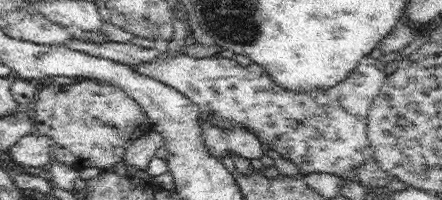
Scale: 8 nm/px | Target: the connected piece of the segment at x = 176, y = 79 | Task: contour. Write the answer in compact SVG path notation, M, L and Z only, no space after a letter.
M187 53L170 57L162 55L131 67L139 74L168 84L197 104L200 120L214 124L223 130L242 126L254 132L261 141L263 150L275 150L283 158L291 160L304 177L315 172L325 172L336 174L343 180L355 181L355 175L353 175L355 170L367 160L374 158L366 130L371 103L381 87L388 81L385 66L386 64L381 59L375 59L370 55L364 56L345 80L335 86L312 91L285 89L255 61L248 66L241 66L235 60L220 55L209 57L194 57Z

